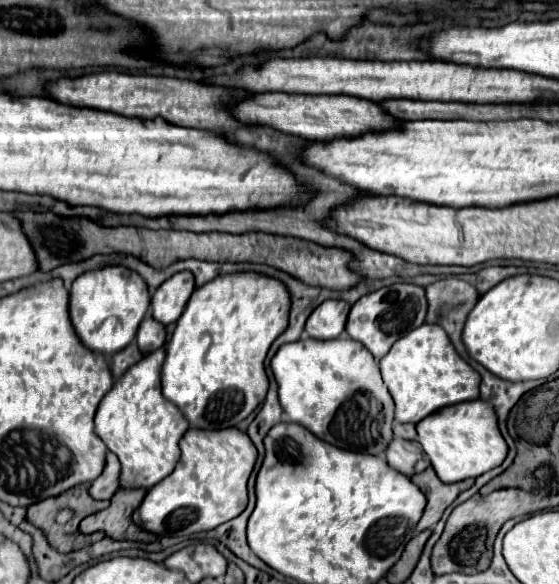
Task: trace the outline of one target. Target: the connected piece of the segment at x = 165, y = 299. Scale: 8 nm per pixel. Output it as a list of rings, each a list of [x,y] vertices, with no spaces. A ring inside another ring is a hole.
[[[189,270],[177,272],[169,280],[165,280],[151,298],[153,318],[159,320],[161,324],[175,322],[183,314],[183,308],[193,290],[195,290],[195,276]]]

